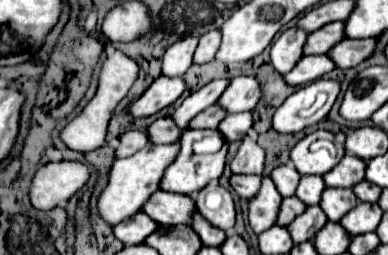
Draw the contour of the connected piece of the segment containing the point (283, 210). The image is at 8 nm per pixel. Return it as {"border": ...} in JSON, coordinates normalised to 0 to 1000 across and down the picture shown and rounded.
{"border":[[[747,769],[747,776],[732,776],[727,808],[722,808],[722,839],[716,839],[716,878],[722,886],[742,886],[763,847],[773,847],[794,808],[763,776],[763,769]]]}

